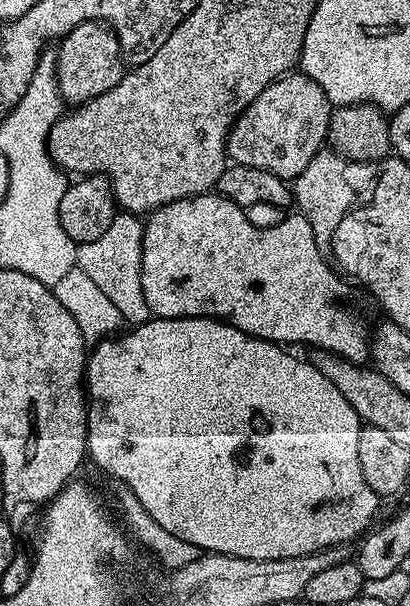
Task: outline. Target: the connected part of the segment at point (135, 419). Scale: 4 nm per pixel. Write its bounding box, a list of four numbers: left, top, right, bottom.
[86,316,380,560]

